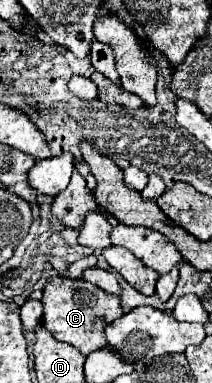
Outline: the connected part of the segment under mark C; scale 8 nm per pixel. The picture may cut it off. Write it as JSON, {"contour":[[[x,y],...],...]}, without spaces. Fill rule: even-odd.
{"contour":[[[53,276],[43,288],[43,326],[61,342],[67,342],[81,350],[81,354],[89,354],[107,346],[103,336],[103,328],[111,324],[115,318],[123,316],[121,300],[89,284],[85,280],[71,280],[63,276]]]}

